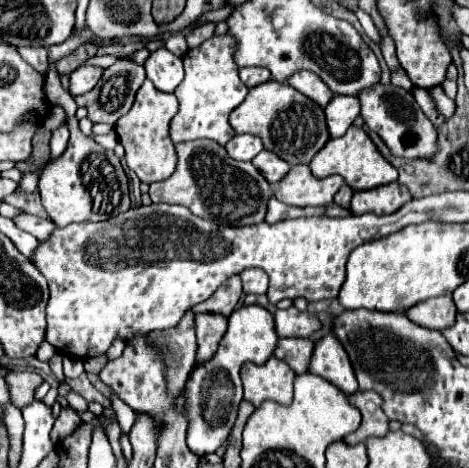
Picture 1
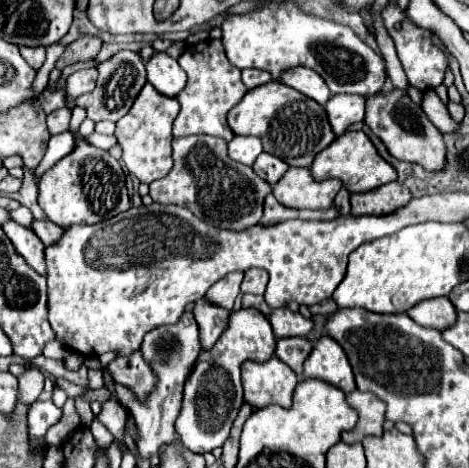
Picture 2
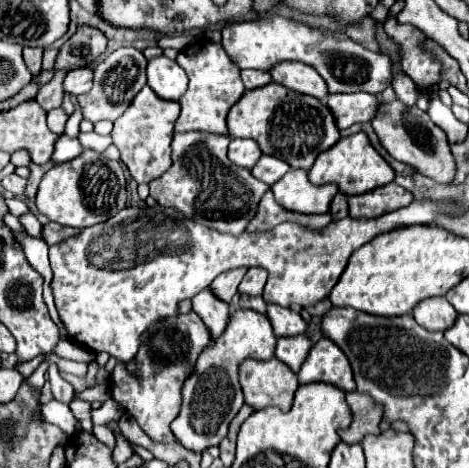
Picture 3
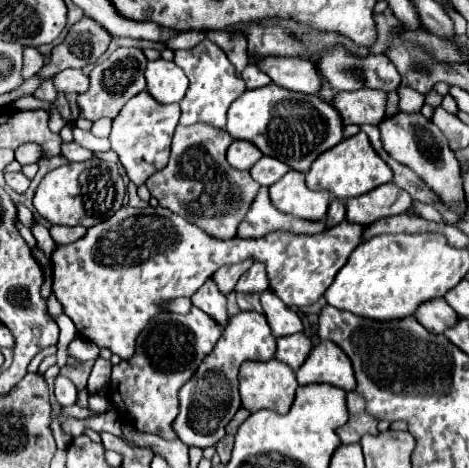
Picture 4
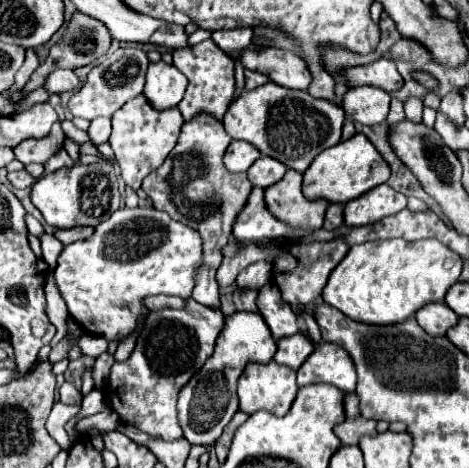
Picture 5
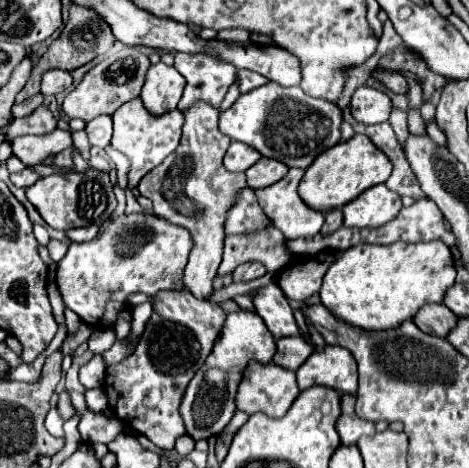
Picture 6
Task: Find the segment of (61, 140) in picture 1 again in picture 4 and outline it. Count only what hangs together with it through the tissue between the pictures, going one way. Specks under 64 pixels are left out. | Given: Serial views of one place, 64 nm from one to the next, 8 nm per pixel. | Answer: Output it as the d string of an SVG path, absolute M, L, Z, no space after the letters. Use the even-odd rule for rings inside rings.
M62 142L60 156L66 158L66 160L70 160L70 162L84 162L84 160L88 160L92 156L92 152L86 150L86 148L82 148L82 146L78 146L76 142L68 142L68 144Z

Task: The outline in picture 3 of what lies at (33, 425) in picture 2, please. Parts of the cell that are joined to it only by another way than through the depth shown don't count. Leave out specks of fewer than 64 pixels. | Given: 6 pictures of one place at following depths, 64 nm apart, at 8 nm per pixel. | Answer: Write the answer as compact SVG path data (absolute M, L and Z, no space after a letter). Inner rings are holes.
M50 400L48 404L40 404L40 420L57 425L68 436L81 430L81 425L69 406L56 400Z

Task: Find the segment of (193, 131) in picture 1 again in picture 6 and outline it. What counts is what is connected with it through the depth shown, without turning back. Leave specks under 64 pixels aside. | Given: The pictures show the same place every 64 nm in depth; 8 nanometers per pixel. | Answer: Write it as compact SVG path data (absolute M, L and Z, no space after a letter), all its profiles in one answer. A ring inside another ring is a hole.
M178 52L174 56L174 68L186 78L186 88L178 110L184 112L196 102L212 104L220 108L228 88L236 80L236 68L216 56L204 56L204 52Z

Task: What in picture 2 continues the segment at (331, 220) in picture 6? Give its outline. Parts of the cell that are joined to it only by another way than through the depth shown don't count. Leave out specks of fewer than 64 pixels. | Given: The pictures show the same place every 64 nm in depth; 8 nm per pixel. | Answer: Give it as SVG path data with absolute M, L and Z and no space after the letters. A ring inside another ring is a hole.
M342 188L336 198L334 198L334 206L342 212L342 216L350 216L350 194L346 188Z

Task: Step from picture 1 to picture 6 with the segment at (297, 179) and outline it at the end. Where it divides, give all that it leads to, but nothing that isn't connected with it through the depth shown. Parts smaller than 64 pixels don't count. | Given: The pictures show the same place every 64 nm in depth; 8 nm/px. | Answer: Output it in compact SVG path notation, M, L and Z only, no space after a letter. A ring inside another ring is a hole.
M290 168L288 174L282 180L278 180L276 184L256 190L256 196L258 196L266 216L274 222L276 228L282 230L286 240L294 240L294 238L302 238L302 236L314 236L320 232L320 228L324 224L324 212L316 212L314 208L308 208L298 194L298 184L300 184L302 176L304 176L304 170Z

